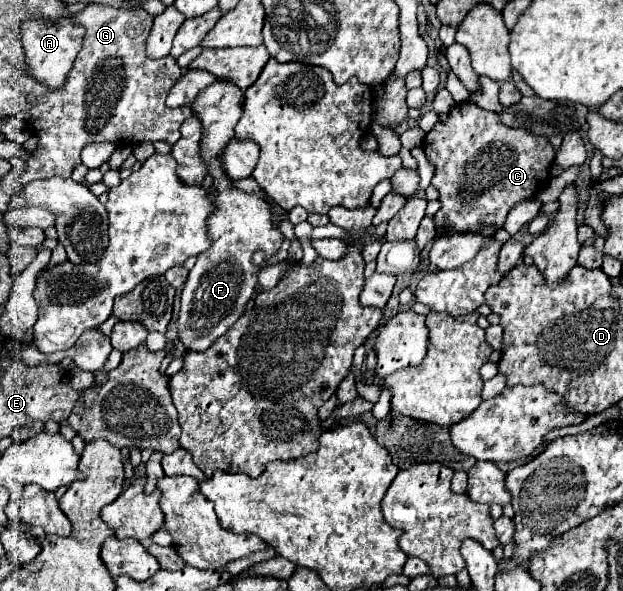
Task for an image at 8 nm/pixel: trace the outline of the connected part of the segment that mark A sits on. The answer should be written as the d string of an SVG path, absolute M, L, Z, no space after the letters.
M37 17L31 19L31 21L23 21L19 25L19 35L21 35L21 45L23 45L23 51L25 51L25 59L27 59L27 65L29 65L29 71L31 75L57 89L63 85L69 69L73 67L73 59L75 55L79 53L79 47L81 47L81 41L83 41L83 27L81 25L75 25L73 21L43 21Z

